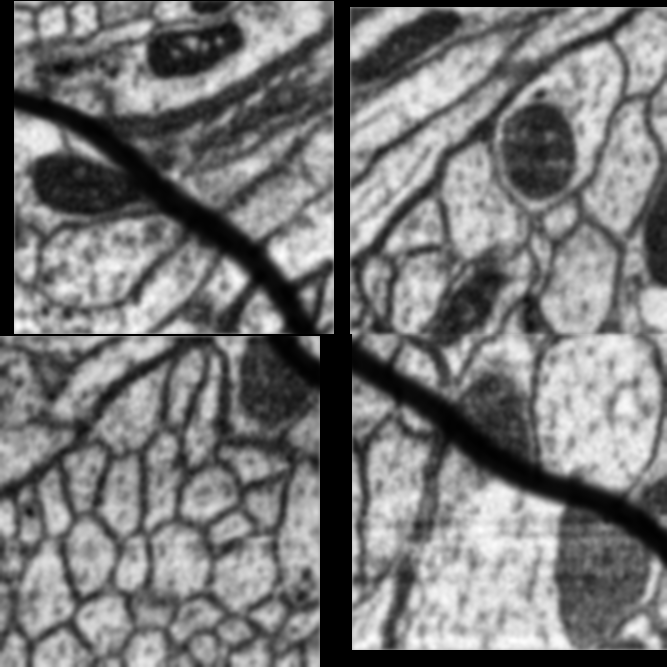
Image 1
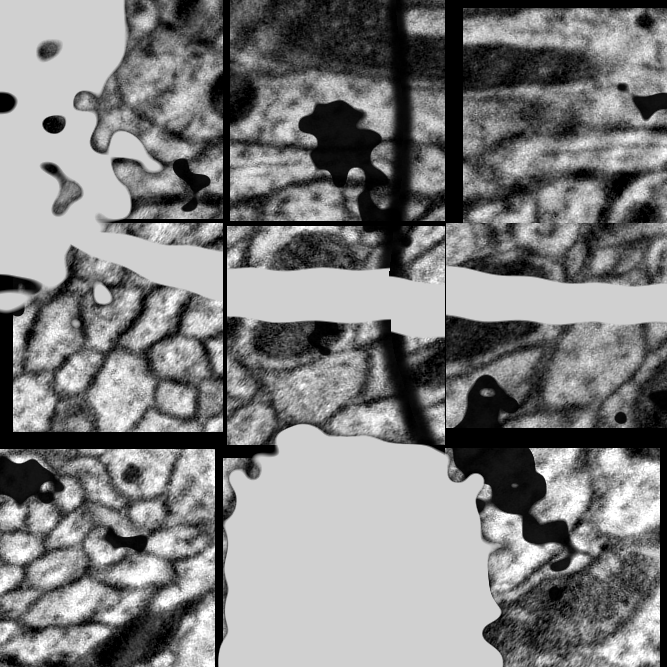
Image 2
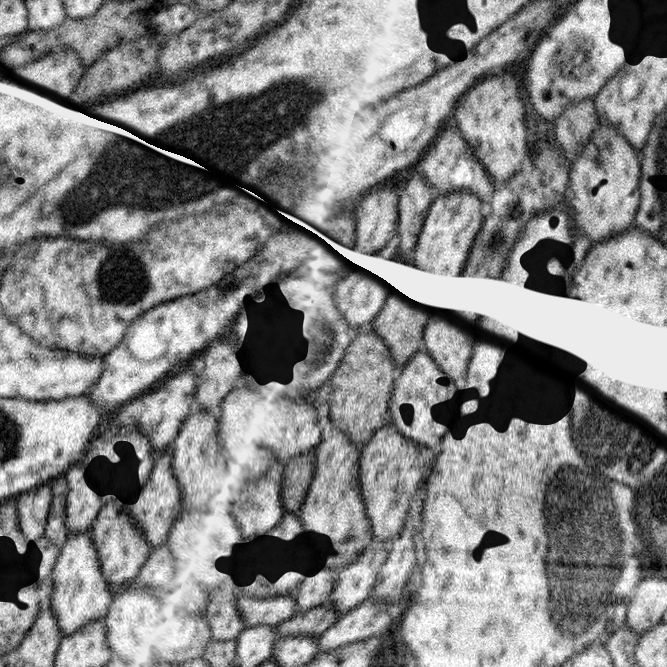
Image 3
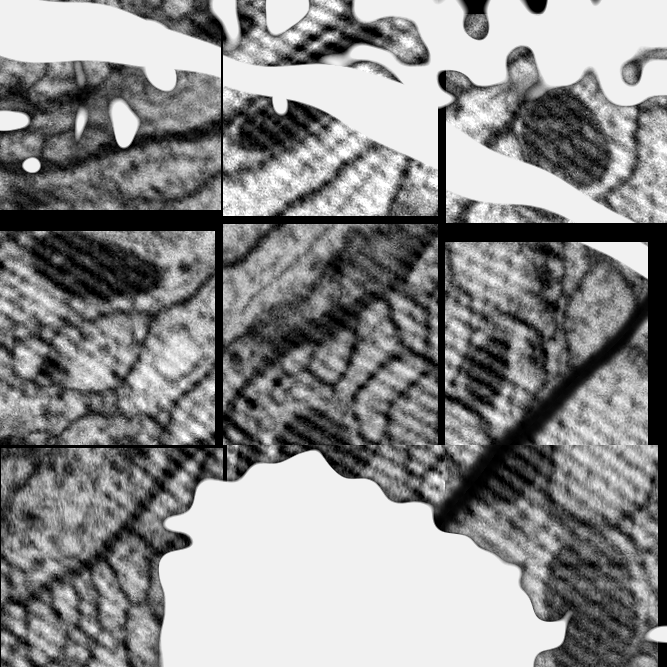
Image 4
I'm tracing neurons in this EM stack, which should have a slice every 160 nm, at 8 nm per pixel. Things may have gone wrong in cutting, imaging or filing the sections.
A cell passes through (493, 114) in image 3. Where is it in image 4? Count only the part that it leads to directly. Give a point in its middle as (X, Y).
(502, 275)

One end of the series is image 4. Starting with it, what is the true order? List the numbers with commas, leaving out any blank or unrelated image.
4, 1, 2, 3

